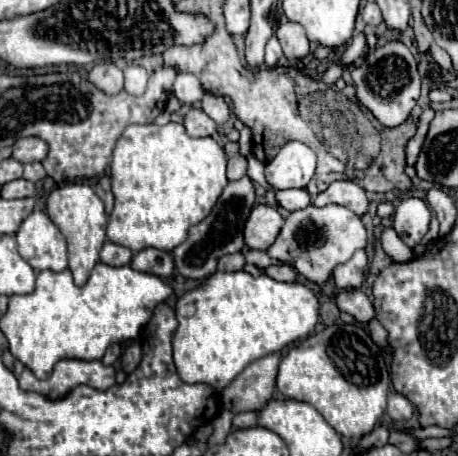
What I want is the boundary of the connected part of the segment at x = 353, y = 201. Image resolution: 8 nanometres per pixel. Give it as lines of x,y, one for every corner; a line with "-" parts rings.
336,180
325,192
321,192
315,198
315,206
327,206
327,204
345,206
359,216
363,216
369,208
365,190
357,186
353,180

